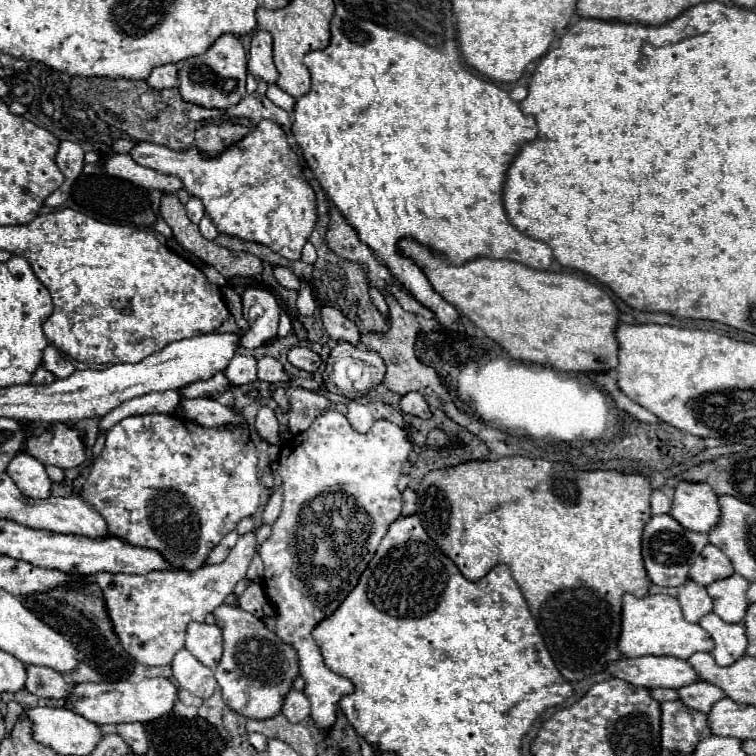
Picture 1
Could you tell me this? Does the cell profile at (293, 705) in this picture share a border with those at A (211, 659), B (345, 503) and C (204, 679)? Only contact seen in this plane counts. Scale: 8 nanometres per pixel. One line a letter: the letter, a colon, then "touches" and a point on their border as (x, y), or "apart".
A: apart
B: touches (309, 703)
C: apart

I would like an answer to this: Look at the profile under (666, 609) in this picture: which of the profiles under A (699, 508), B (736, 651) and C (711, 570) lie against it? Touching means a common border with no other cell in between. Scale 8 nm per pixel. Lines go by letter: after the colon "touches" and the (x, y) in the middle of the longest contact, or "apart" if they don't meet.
A: apart
B: touches (709, 635)
C: apart

